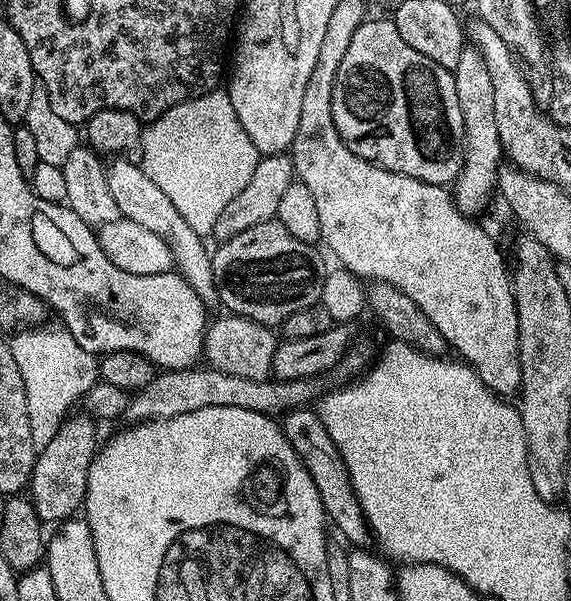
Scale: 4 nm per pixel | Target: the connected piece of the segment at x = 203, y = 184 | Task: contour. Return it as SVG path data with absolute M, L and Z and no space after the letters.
M221 87L211 90L209 93L198 93L195 97L188 97L183 103L171 107L163 115L155 118L154 121L148 122L141 131L140 153L139 164L143 172L171 199L172 203L175 203L176 210L183 215L184 219L187 219L187 223L202 235L212 234L215 227L215 219L219 219L223 207L227 207L227 203L231 203L231 199L235 199L235 195L239 195L239 191L243 191L243 187L247 187L247 183L251 179L251 175L255 171L259 160L255 143L251 143L251 135L247 135L247 131L243 131L243 123L239 123L239 115L235 115L235 107L231 107L229 94Z

